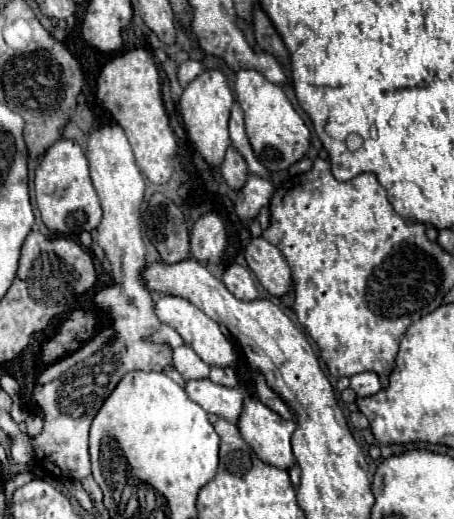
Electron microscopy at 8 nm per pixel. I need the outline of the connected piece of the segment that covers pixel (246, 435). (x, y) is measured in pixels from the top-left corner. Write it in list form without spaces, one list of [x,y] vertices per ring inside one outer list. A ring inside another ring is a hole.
[[[247,398],[243,404],[243,412],[239,418],[239,432],[243,436],[243,440],[255,450],[255,454],[269,466],[281,468],[281,470],[289,470],[295,464],[295,456],[291,452],[291,434],[297,428],[289,428],[289,424],[275,414],[273,410],[269,410],[265,404],[261,404],[257,398]]]

